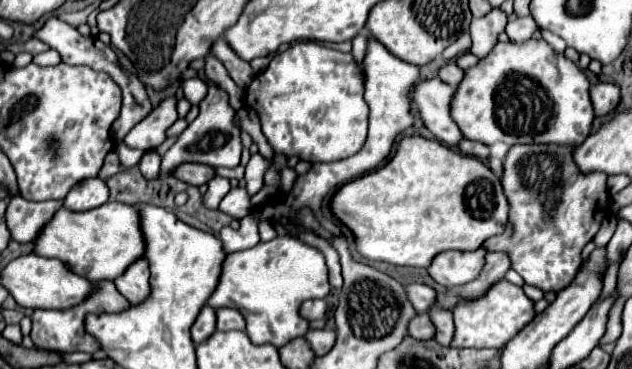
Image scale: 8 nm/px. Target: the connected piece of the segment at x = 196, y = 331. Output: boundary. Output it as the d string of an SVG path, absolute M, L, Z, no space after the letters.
M203 306L203 310L199 312L193 328L191 328L191 336L195 344L203 344L215 330L217 330L217 316L215 310L211 306Z

